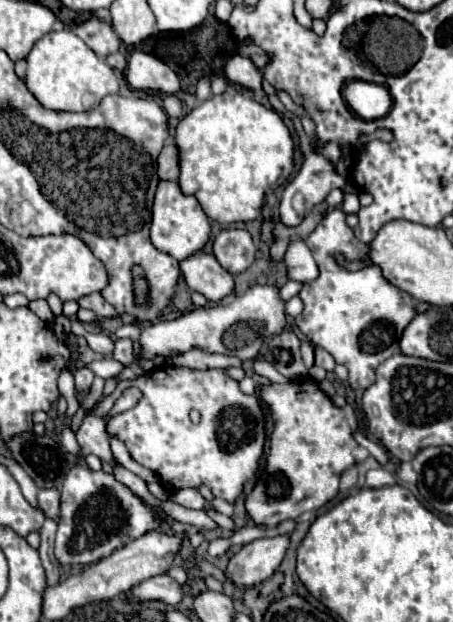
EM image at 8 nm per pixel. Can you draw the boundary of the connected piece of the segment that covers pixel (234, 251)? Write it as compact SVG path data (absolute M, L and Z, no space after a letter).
M224 229L214 239L214 257L232 275L242 273L254 261L256 247L246 229Z

